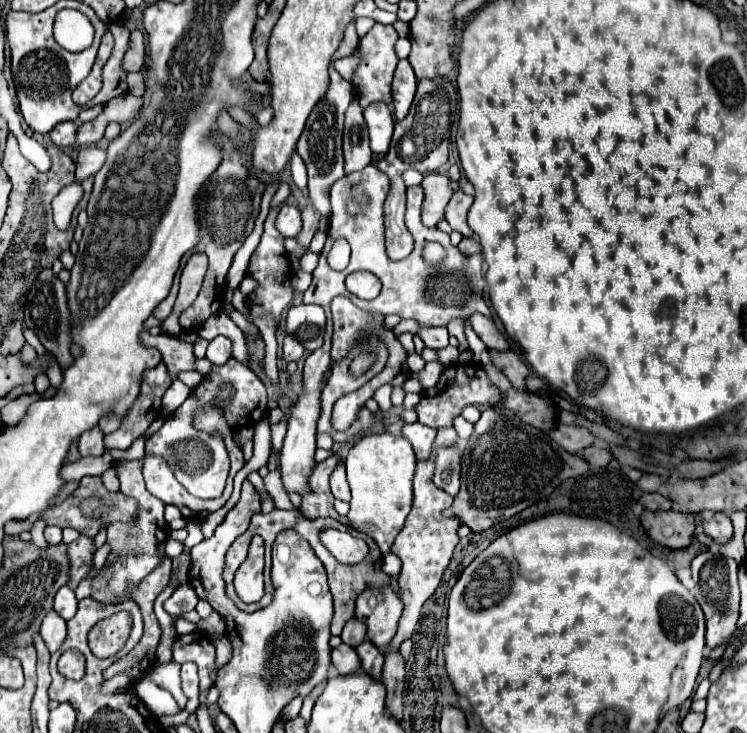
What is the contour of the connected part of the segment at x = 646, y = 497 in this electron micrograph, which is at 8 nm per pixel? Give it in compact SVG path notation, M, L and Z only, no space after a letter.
M643 493L641 497L641 503L645 509L649 511L659 511L659 509L671 509L673 507L673 501L661 493Z

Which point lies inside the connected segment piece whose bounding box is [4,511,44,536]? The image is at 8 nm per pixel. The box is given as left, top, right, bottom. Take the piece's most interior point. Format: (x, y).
(12, 528)

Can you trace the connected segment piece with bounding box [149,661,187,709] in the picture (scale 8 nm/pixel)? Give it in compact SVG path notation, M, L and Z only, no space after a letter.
M169 661L169 663L165 663L165 665L155 665L155 667L151 669L149 677L151 677L161 689L171 692L174 699L177 700L180 709L184 709L187 698L181 688L180 668L181 666L175 663L175 661Z

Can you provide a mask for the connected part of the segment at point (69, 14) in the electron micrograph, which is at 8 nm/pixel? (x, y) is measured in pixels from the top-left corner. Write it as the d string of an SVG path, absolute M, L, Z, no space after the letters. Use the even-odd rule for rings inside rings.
M63 9L55 17L53 33L55 41L67 51L83 51L93 43L95 31L91 21L83 13L75 9Z

